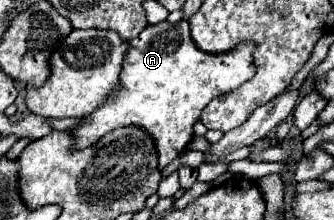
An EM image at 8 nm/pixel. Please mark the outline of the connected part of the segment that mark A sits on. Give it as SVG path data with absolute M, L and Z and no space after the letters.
M180 20L178 24L160 22L146 26L128 42L128 52L120 72L120 88L106 98L106 104L90 112L90 116L80 118L80 124L70 130L74 136L74 150L96 144L104 134L116 128L138 126L154 140L158 152L158 170L162 170L190 144L194 136L192 126L200 120L202 108L214 96L232 92L254 76L256 68L252 64L252 54L254 44L250 42L234 48L232 52L216 56L198 50L192 42L190 24L186 20Z

